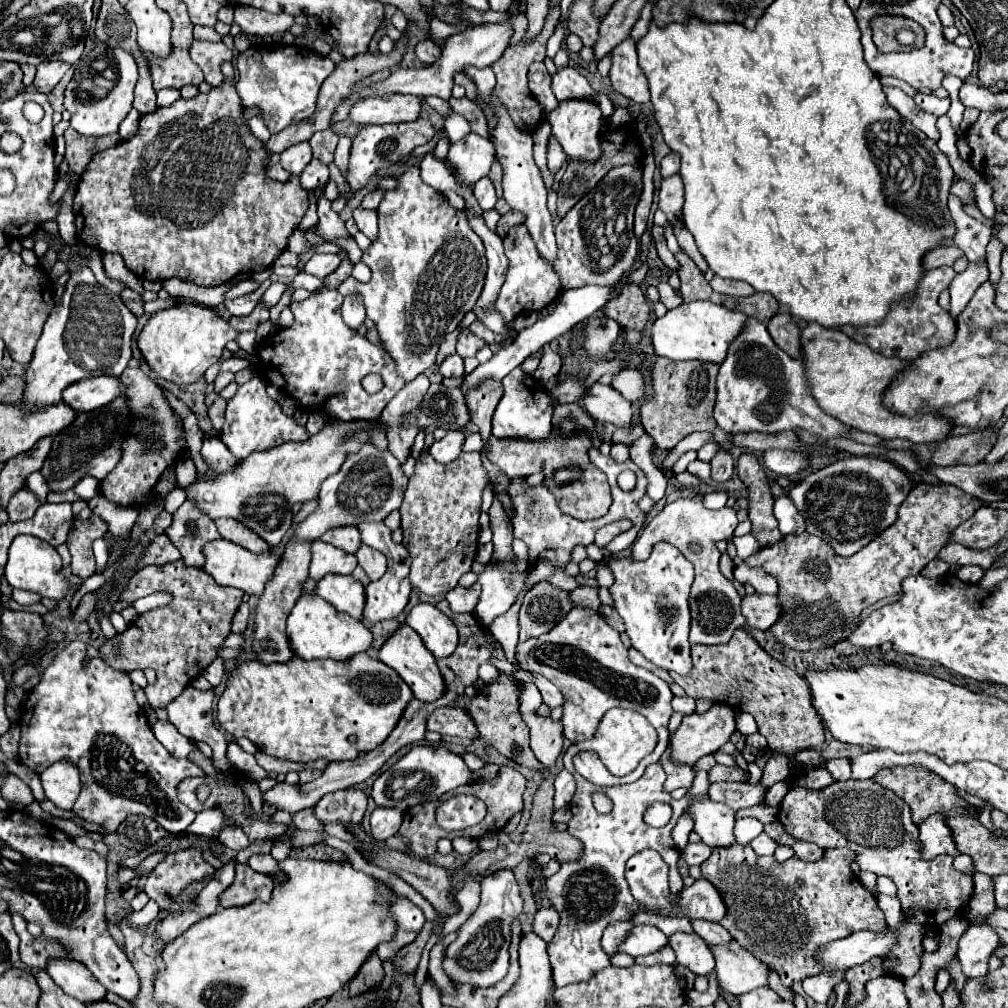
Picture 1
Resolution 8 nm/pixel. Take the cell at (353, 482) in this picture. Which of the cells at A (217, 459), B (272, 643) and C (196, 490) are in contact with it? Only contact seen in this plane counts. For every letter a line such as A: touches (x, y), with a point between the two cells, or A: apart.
A: apart
B: touches (302, 539)
C: touches (340, 466)

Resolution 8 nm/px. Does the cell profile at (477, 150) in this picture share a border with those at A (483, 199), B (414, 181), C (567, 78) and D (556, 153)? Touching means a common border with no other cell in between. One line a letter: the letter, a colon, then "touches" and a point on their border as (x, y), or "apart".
A: touches (466, 180)
B: apart
C: apart
D: apart

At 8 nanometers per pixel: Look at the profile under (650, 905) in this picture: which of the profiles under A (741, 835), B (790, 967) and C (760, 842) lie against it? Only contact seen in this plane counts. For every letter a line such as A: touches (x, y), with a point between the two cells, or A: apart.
A: apart
B: touches (718, 893)
C: apart

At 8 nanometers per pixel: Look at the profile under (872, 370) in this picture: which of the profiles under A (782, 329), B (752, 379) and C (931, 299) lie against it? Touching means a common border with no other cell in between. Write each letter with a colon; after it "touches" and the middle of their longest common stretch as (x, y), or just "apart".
A: touches (800, 344)
B: touches (815, 399)
C: touches (877, 351)

